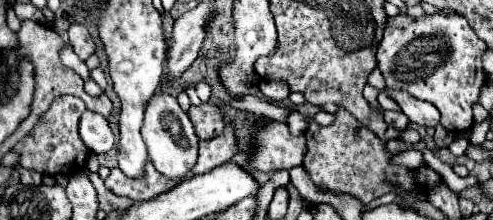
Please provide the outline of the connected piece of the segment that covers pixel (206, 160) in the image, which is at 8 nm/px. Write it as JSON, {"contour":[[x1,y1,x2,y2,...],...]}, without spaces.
{"contour":[[224,119,224,131,218,137,208,139,208,141,200,141,198,161,196,161,194,169,190,169,186,173,186,179,190,179,192,175,198,175,198,173,212,171,214,165,226,163,226,155,236,155,236,153,238,153,238,147,236,147,234,125]]}

